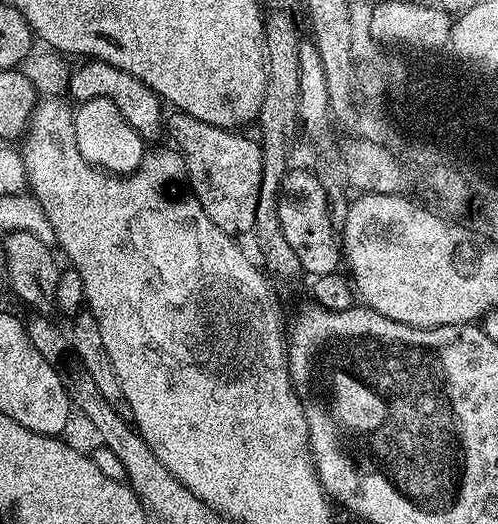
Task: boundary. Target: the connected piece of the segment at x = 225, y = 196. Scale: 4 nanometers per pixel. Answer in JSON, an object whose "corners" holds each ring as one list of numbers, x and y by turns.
{"corners":[[171,113,165,119,165,131,171,134,174,146,183,156,186,178,191,178,190,190,195,200,205,209,209,221,217,225,225,234,232,237,250,236,255,230,257,217,257,201,261,189,261,165,263,164,263,148,258,142,246,139,243,133,226,127,214,127,205,121,197,121,197,117,182,113]]}

